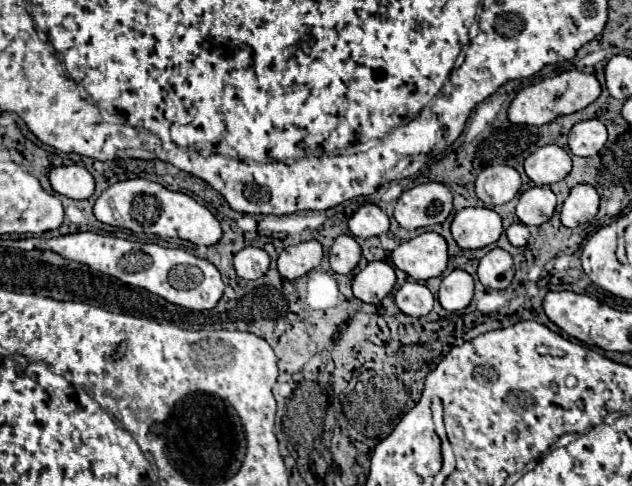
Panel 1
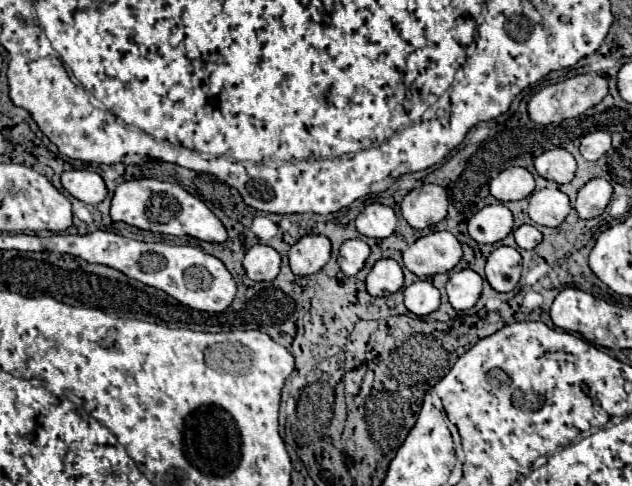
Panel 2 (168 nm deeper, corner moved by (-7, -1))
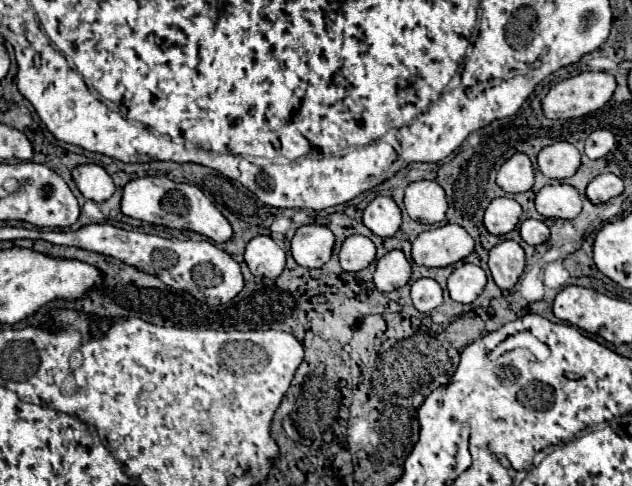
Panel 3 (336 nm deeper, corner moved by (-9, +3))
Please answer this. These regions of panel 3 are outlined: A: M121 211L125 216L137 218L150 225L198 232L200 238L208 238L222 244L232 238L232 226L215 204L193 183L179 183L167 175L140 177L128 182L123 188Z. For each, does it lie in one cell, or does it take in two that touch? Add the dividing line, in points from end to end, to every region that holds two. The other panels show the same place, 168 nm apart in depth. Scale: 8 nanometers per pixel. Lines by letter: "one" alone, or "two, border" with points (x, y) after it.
A: one

